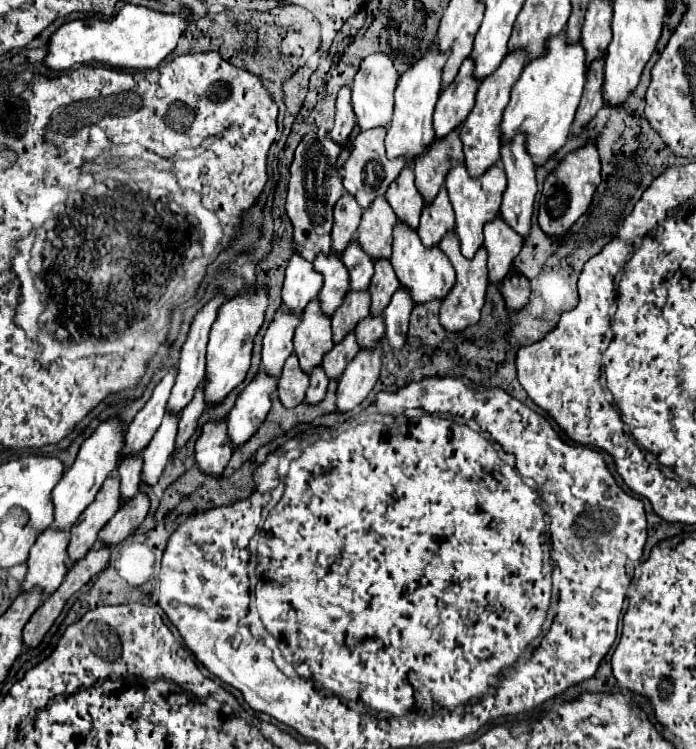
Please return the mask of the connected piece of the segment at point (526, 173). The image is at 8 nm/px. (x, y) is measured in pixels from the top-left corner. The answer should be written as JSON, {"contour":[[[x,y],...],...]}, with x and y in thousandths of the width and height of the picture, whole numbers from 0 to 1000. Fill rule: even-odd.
{"contour":[[[741,179],[733,190],[721,192],[721,219],[724,230],[730,235],[730,251],[724,256],[724,267],[718,275],[718,288],[753,318],[759,315],[761,307],[761,294],[764,294],[764,280],[767,280],[767,264],[773,256],[770,248],[770,219],[764,216],[764,208],[759,206],[756,198],[756,179]]]}

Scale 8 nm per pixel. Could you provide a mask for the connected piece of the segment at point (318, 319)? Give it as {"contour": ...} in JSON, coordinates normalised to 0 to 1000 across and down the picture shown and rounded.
{"contour":[[[460,401],[445,403],[437,411],[437,425],[431,427],[422,446],[422,470],[428,473],[431,491],[445,497],[463,483],[463,475],[477,465],[477,459],[474,425],[460,419]]]}

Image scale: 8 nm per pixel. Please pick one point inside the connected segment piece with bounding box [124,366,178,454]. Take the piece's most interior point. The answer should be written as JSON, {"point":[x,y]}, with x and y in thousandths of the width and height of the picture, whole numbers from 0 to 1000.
{"point":[205,570]}

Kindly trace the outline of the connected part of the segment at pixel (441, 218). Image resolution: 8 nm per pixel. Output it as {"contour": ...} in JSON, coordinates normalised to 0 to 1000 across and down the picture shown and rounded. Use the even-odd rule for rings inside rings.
{"contour":[[[635,248],[632,259],[621,267],[621,275],[609,275],[606,280],[601,312],[609,328],[624,328],[649,304],[652,304],[649,272],[644,270],[644,259],[638,259],[638,248]]]}

